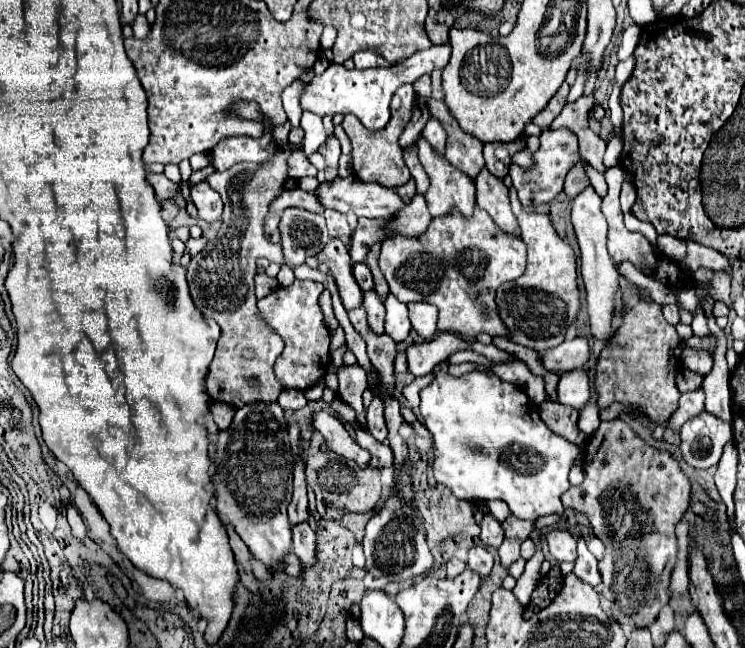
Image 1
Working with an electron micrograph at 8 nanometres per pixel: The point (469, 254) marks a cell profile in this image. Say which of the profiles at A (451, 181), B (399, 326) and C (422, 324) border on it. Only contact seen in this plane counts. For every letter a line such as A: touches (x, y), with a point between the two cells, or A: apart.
A: touches (459, 212)
B: touches (397, 298)
C: touches (431, 304)

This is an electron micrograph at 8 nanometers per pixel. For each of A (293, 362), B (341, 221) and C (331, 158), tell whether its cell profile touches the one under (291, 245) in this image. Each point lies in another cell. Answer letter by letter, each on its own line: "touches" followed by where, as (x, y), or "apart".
A: touches (288, 284)
B: touches (326, 225)
C: apart

